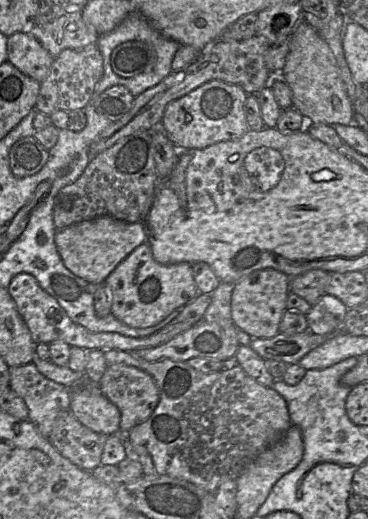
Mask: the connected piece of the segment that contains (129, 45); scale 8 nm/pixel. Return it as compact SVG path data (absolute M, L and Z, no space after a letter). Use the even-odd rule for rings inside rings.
M127 42L113 51L111 62L117 75L131 78L152 69L155 63L155 51L144 42Z

